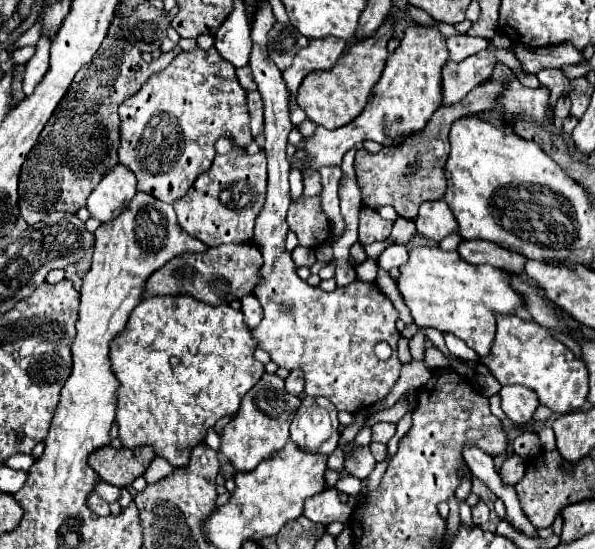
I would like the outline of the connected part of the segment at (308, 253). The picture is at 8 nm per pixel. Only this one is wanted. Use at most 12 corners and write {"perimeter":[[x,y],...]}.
{"perimeter":[[296,246],[292,252],[294,264],[312,266],[316,254],[310,248]]}

